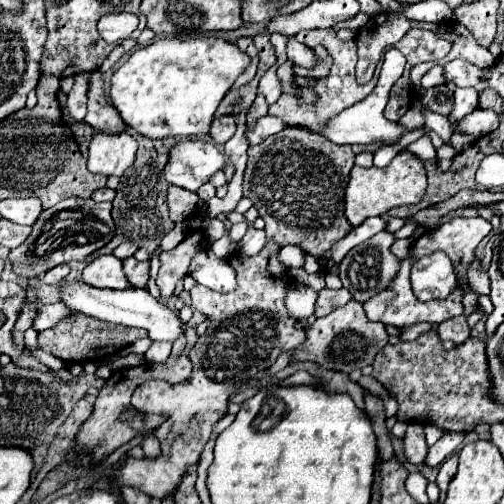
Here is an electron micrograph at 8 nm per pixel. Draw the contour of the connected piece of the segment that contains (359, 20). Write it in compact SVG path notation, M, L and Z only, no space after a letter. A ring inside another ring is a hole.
M357 13L353 19L349 19L349 21L345 21L345 23L337 23L333 29L338 31L343 28L347 29L360 29L369 21L370 17L367 17L365 13Z

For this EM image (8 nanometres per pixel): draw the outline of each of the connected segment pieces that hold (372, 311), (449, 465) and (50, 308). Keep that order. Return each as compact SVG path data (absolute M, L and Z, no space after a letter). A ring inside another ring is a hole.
M401 261L401 269L399 269L399 275L395 277L395 281L389 285L387 291L379 293L377 297L369 299L365 303L365 315L369 321L379 321L379 323L387 323L387 325L395 325L395 327L405 327L405 325L413 325L413 323L431 323L431 325L439 325L451 317L457 317L463 313L463 305L461 305L461 289L453 291L447 299L443 301L427 301L427 303L421 303L415 299L413 291L411 291L411 283L409 283L409 271L411 271L411 265L409 261Z
M453 453L453 455L451 455L451 457L441 465L439 475L437 475L437 485L439 485L441 493L445 493L445 491L447 491L449 481L455 477L455 473L457 473L457 463L459 463L459 455L457 455L457 453ZM439 479L441 479L441 481L445 481L445 483L439 483Z
M53 303L53 305L41 305L35 309L35 319L33 319L33 329L37 333L53 327L55 323L59 323L61 319L69 317L69 309L63 303Z

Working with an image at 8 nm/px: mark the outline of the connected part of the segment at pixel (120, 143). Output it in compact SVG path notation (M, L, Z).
M95 133L89 145L87 169L99 175L121 177L135 161L137 141L129 133Z

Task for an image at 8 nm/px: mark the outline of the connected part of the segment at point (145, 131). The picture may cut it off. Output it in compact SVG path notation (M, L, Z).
M193 37L193 39L157 39L147 47L139 47L111 77L111 103L119 111L121 119L137 133L149 139L167 137L189 137L207 135L213 113L225 93L231 89L235 79L249 65L249 57L239 51L237 45L215 37Z

